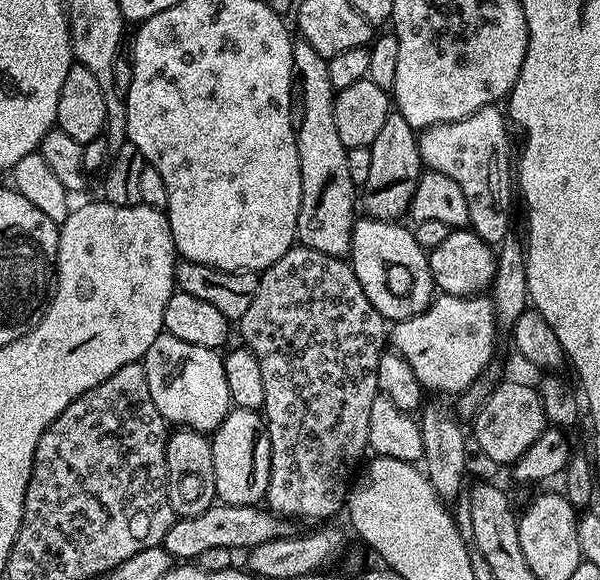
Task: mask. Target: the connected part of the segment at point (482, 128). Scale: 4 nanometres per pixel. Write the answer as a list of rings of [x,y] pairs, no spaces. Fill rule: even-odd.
[[[493,105],[465,116],[465,120],[437,124],[419,134],[419,155],[424,167],[457,180],[469,204],[470,229],[488,244],[502,242],[512,229],[513,158],[507,155],[507,126],[504,111]]]

